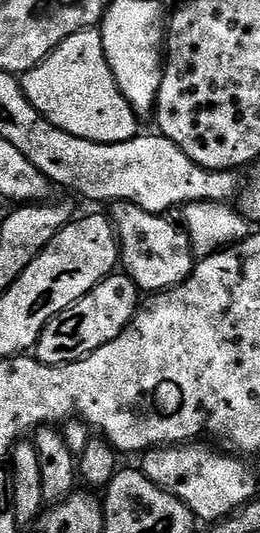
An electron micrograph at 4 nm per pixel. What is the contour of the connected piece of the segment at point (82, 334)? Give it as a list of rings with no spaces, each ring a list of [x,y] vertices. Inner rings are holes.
[[[115,273],[102,279],[68,309],[61,311],[52,321],[44,325],[38,344],[32,348],[33,358],[39,359],[49,367],[62,367],[65,363],[77,363],[96,349],[108,345],[126,326],[134,320],[140,306],[138,286],[124,273]]]

